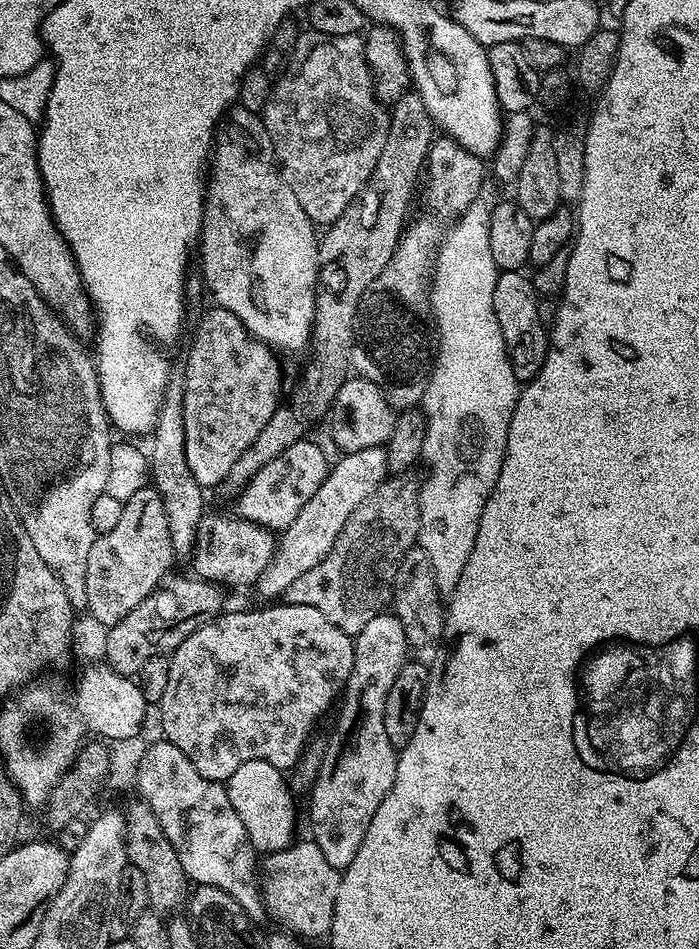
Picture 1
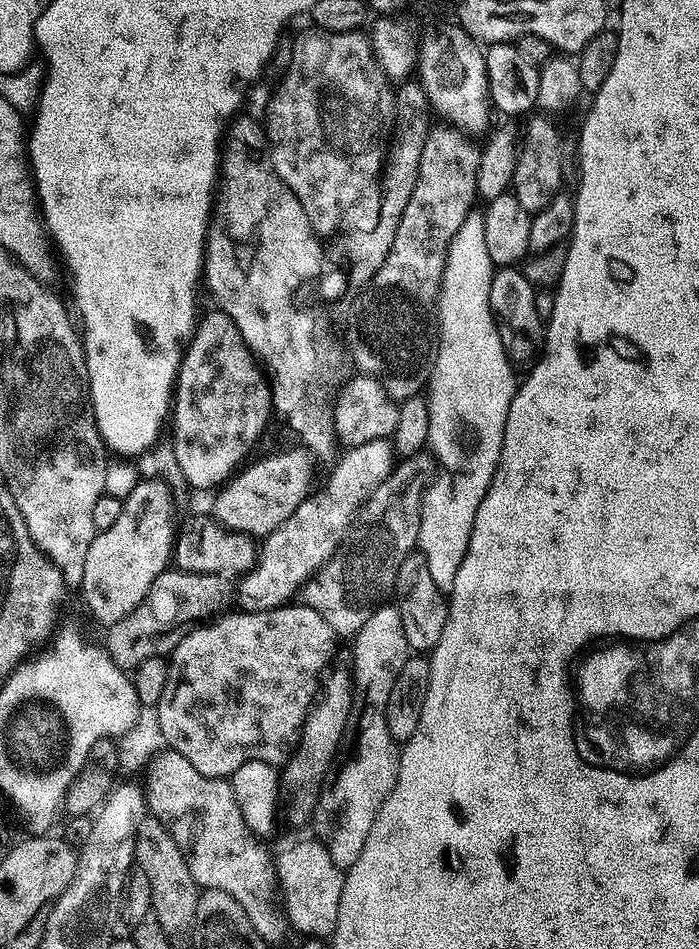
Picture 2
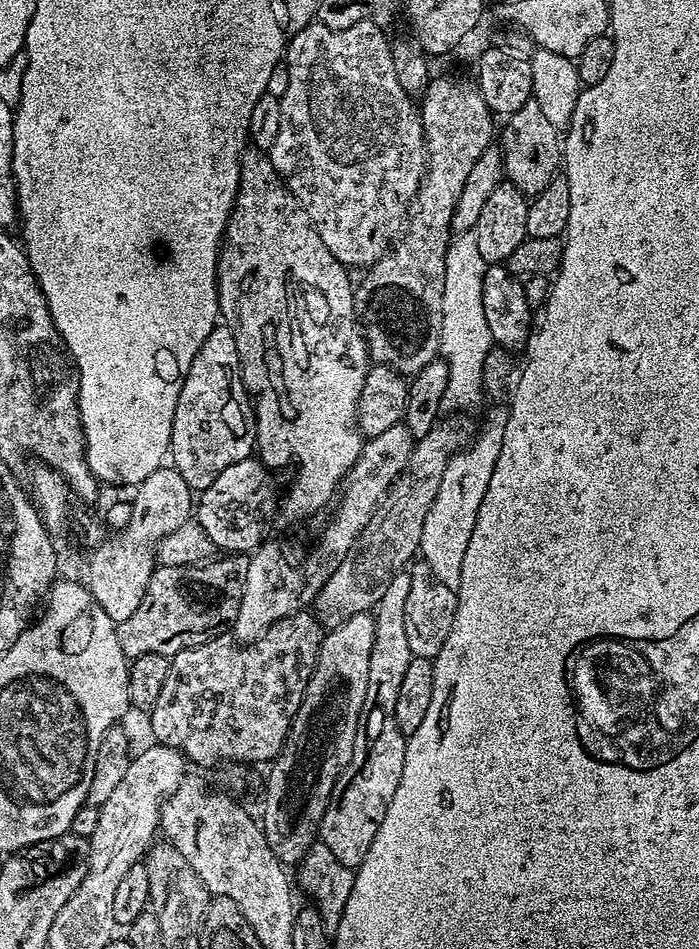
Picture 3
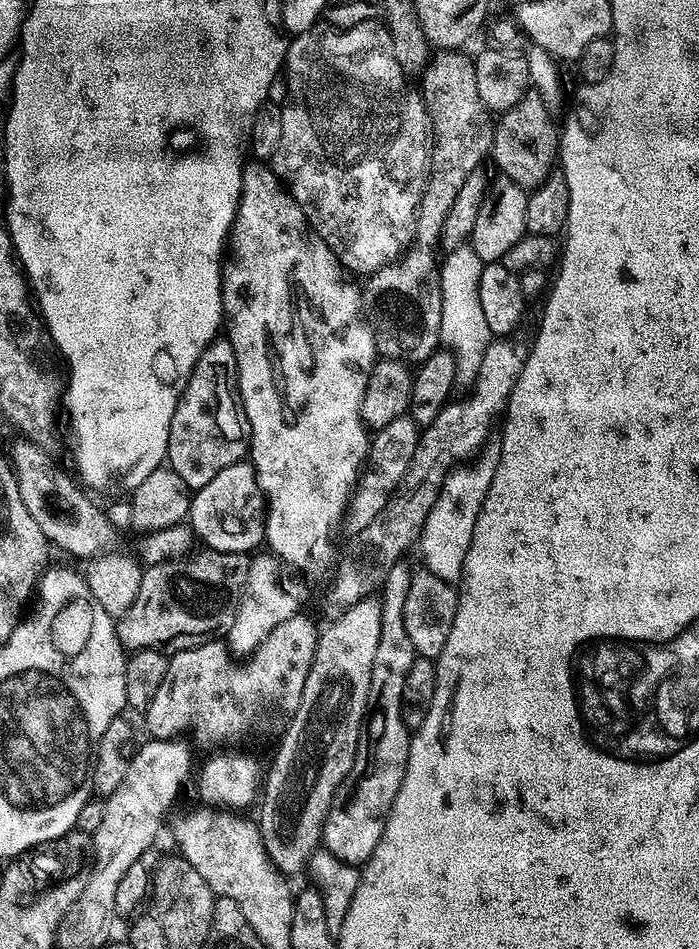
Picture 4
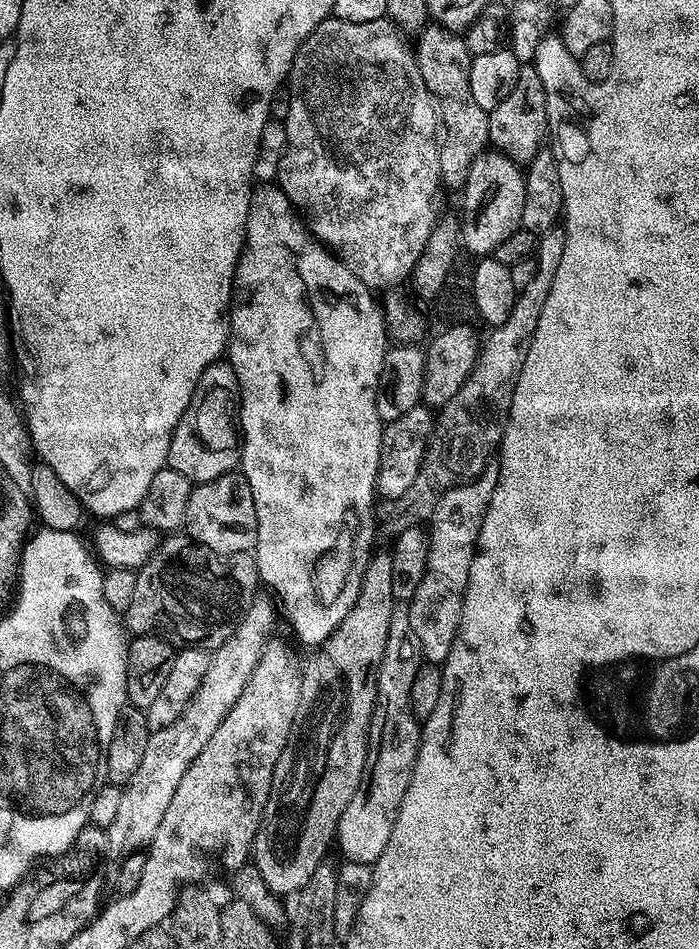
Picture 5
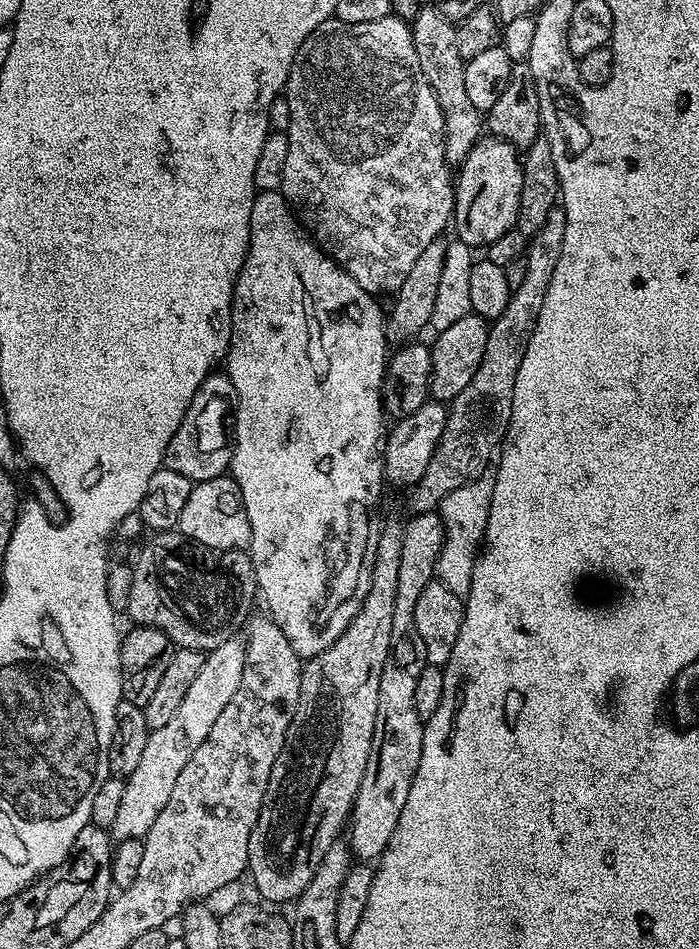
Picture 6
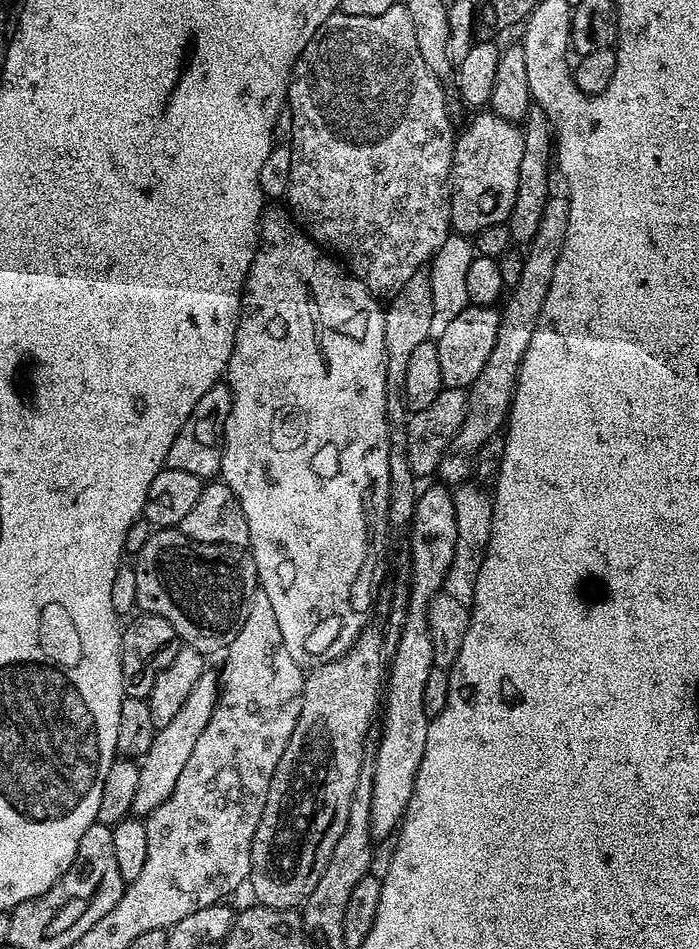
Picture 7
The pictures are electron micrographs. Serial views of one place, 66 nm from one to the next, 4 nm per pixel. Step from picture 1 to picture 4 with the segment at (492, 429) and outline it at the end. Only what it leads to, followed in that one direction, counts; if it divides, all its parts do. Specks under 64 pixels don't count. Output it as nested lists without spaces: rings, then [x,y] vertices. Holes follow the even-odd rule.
[[[470,246],[455,248],[453,252],[447,253],[443,260],[438,268],[442,302],[440,338],[456,357],[457,369],[461,373],[472,374],[482,362],[486,346],[494,339],[490,326],[486,326],[486,318],[482,314],[482,300],[478,298],[478,278],[482,276],[485,263],[478,258],[478,254],[474,254]],[[492,438],[471,463],[452,471],[445,478],[442,490],[420,531],[418,549],[424,555],[423,567],[447,584],[455,585],[464,575],[466,550],[470,550],[470,542],[474,538],[474,522],[478,522],[482,502],[490,490],[490,482],[494,482],[494,470],[498,470],[499,457],[499,439]]]

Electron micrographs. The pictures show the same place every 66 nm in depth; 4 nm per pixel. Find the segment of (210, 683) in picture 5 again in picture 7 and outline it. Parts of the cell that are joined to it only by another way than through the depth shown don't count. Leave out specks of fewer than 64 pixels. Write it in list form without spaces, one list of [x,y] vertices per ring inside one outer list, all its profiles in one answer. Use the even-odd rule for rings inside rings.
[[[206,670],[194,682],[194,690],[190,690],[190,698],[182,704],[182,710],[173,721],[165,728],[159,729],[150,746],[150,750],[139,761],[140,774],[138,776],[138,790],[134,794],[132,812],[136,814],[151,814],[156,807],[174,790],[178,783],[178,774],[182,774],[182,769],[186,767],[186,762],[190,759],[190,753],[194,750],[194,745],[198,743],[198,737],[202,735],[202,730],[206,730],[206,722],[210,722],[210,714],[214,714],[216,701],[220,699],[220,689],[218,687],[217,673]]]

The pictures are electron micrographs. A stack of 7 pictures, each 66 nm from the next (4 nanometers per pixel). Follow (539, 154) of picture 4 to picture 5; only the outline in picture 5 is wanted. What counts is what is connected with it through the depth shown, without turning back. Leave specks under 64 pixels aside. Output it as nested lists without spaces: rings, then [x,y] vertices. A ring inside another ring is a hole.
[[[534,66],[521,67],[518,74],[518,82],[514,82],[514,90],[494,106],[494,110],[488,113],[489,118],[489,138],[488,143],[495,151],[503,152],[515,164],[527,166],[533,158],[538,155],[540,149],[545,147],[546,138],[549,139],[548,115],[546,114],[546,94],[542,86],[542,78],[538,78],[538,70]]]

